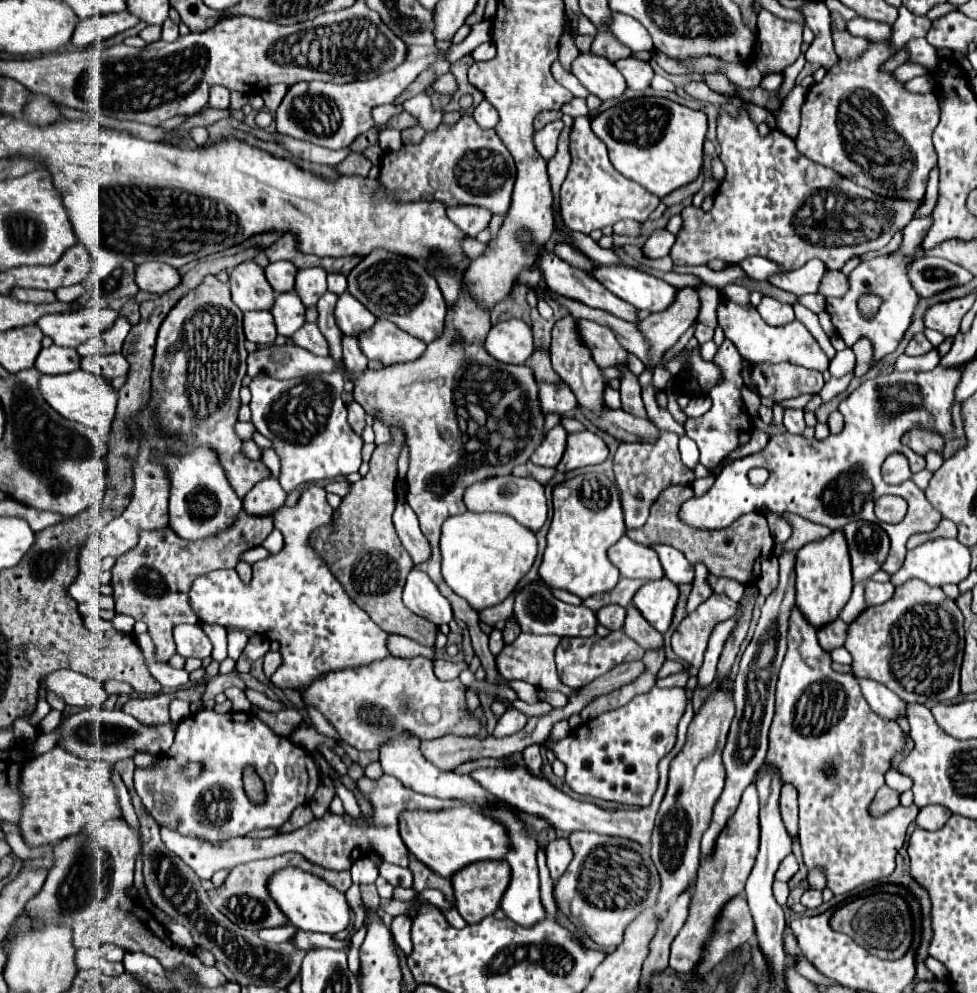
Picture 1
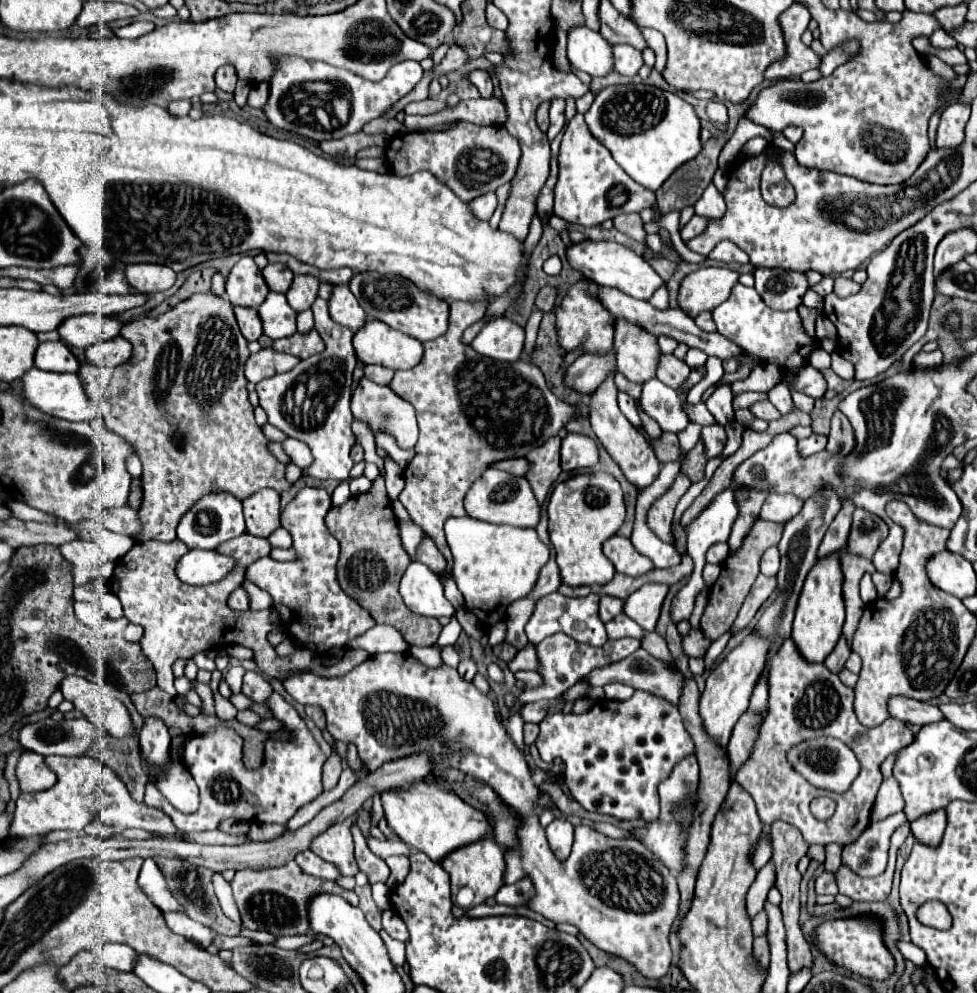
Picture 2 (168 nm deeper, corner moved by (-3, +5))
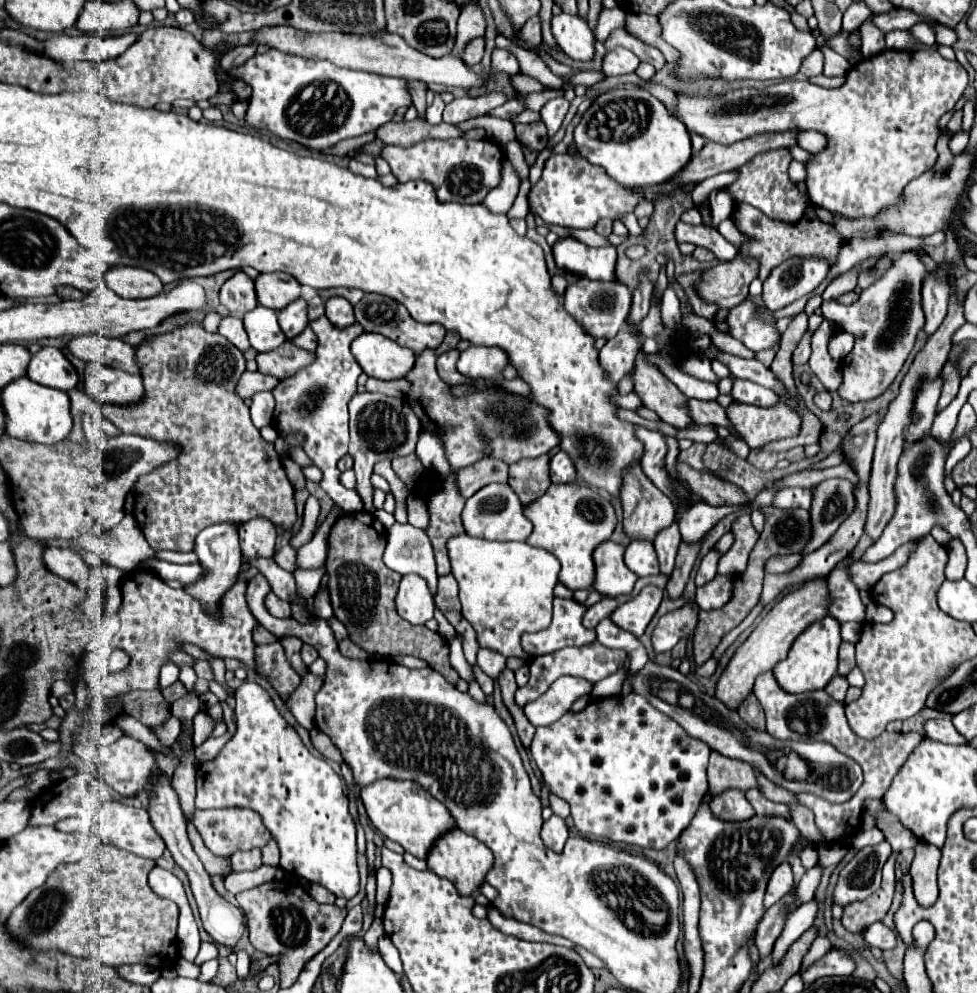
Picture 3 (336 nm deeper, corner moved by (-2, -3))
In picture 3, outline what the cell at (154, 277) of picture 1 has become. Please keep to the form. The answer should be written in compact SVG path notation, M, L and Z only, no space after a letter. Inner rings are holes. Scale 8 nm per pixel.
M110 267L104 279L116 295L126 299L146 299L162 293L162 281L140 267Z

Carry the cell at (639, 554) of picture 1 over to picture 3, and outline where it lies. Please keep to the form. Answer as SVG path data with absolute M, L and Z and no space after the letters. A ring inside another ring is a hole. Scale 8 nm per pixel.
M604 541L592 551L594 585L592 589L604 597L628 595L634 589L636 575L624 565L624 547L614 541Z

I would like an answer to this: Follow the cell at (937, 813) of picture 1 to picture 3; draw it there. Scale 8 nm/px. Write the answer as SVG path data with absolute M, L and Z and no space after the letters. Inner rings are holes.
M920 841L916 845L916 857L910 867L912 891L920 907L930 907L938 899L938 885L936 885L938 865L940 865L940 849Z

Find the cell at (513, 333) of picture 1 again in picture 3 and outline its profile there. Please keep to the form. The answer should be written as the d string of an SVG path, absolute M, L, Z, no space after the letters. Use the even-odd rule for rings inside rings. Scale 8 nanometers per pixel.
M468 347L460 353L456 369L464 377L472 379L500 379L502 369L508 365L508 357L504 351L498 351L496 347Z

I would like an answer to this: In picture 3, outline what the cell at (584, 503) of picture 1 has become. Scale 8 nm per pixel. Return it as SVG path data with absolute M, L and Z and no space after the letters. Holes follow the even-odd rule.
M550 485L548 491L532 503L532 507L524 507L524 515L534 525L534 531L526 543L556 555L562 563L560 583L572 591L590 589L594 579L592 551L596 545L610 539L616 527L616 515L610 501L586 485Z

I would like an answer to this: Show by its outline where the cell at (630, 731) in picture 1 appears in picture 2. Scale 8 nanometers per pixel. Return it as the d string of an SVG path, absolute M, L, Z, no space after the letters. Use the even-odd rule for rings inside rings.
M635 691L627 701L597 701L583 715L565 715L555 713L547 715L541 723L541 733L537 737L537 749L545 763L551 763L555 757L561 757L565 763L565 783L571 795L587 809L617 819L637 819L653 821L659 815L659 795L657 785L669 777L673 765L685 755L693 753L693 741L683 727L681 715L673 703L657 699L645 691Z

